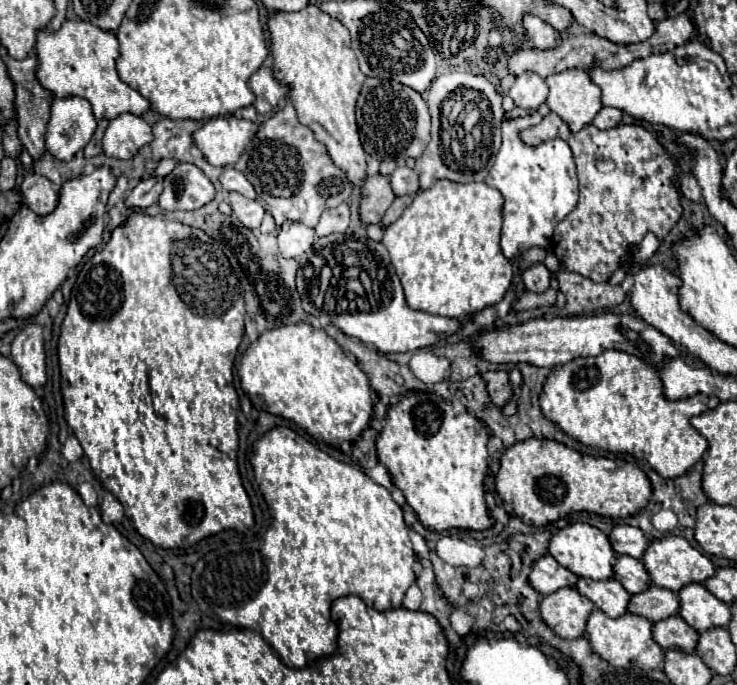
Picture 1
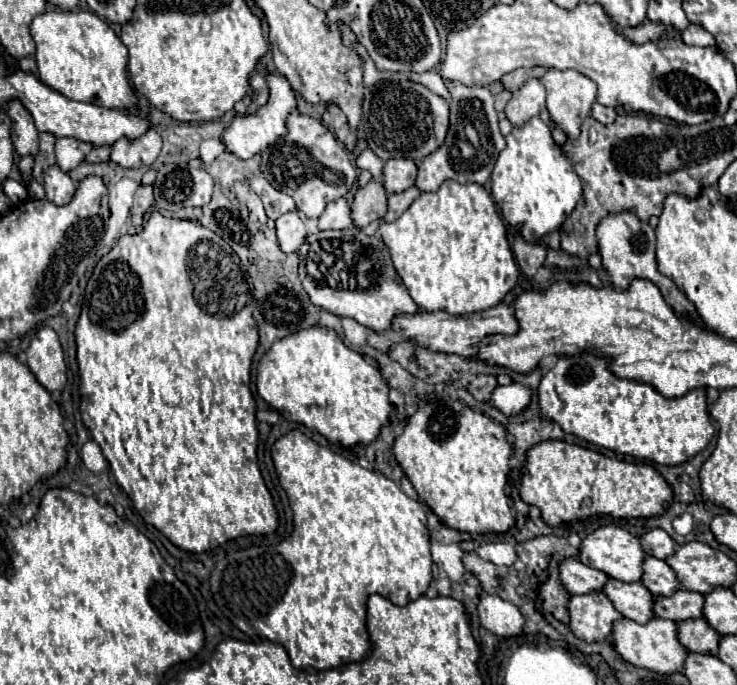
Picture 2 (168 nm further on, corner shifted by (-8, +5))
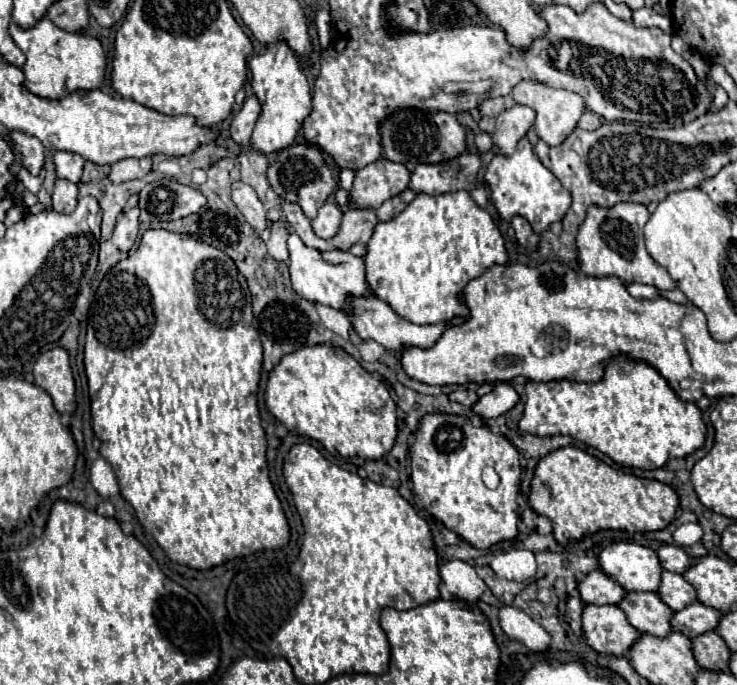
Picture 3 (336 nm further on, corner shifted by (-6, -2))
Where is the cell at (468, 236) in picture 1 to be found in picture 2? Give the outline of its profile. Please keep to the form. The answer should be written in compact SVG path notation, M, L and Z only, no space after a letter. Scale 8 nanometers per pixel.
M446 180L438 192L422 192L398 220L382 220L378 226L378 236L388 248L390 262L404 286L408 288L410 298L424 312L482 312L500 304L518 280L518 266L510 250L506 224L500 218L488 190L478 184L458 184L456 180Z

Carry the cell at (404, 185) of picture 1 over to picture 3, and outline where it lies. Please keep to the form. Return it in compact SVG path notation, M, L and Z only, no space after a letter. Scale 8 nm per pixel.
M384 157L356 171L356 181L350 191L352 203L364 209L376 209L382 201L400 195L408 189L410 171L402 163L392 163Z

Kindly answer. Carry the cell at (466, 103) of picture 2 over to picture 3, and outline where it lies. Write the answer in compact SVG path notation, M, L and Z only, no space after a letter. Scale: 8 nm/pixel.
M466 149L454 159L426 165L416 165L410 189L414 193L428 193L428 195L442 195L448 191L468 191L476 205L486 207L488 195L482 185L478 185L478 171L482 169L482 153Z

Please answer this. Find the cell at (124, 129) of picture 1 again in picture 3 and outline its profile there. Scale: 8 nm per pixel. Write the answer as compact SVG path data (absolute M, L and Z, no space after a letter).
M142 157L142 159L122 159L112 165L112 171L108 179L112 183L122 183L130 179L140 179L152 169L152 157Z

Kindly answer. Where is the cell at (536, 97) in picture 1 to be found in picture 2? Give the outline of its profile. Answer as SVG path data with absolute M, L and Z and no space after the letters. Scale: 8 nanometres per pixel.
M532 78L512 94L504 112L506 118L512 122L512 126L522 126L526 124L526 120L530 120L530 116L540 114L544 108L546 108L546 90L540 84L540 80Z

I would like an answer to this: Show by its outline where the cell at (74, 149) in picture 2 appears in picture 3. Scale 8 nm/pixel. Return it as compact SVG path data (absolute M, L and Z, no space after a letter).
M56 151L54 165L56 165L56 175L60 179L68 179L72 183L78 183L82 177L84 159L76 153L70 153L70 151Z

